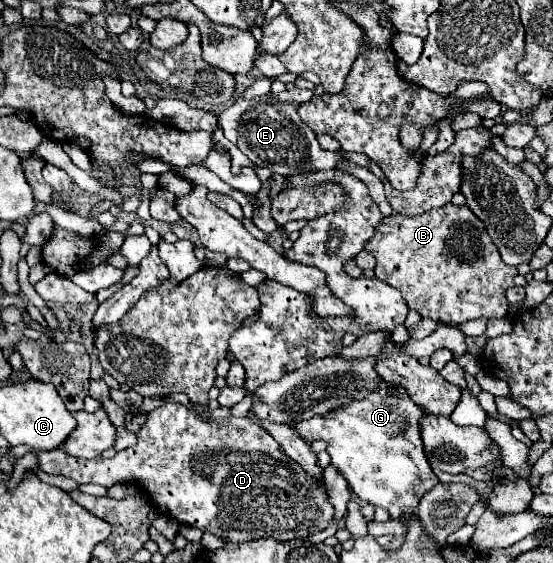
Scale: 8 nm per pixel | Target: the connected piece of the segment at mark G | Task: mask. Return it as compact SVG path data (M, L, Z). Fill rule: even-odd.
M378 377L378 389L364 399L340 405L326 415L316 415L294 425L294 431L312 443L322 439L328 443L332 465L350 483L350 489L366 503L388 509L392 519L402 513L416 513L420 497L438 483L424 453L420 437L420 419L426 415L420 405L414 405L402 385L384 383Z

